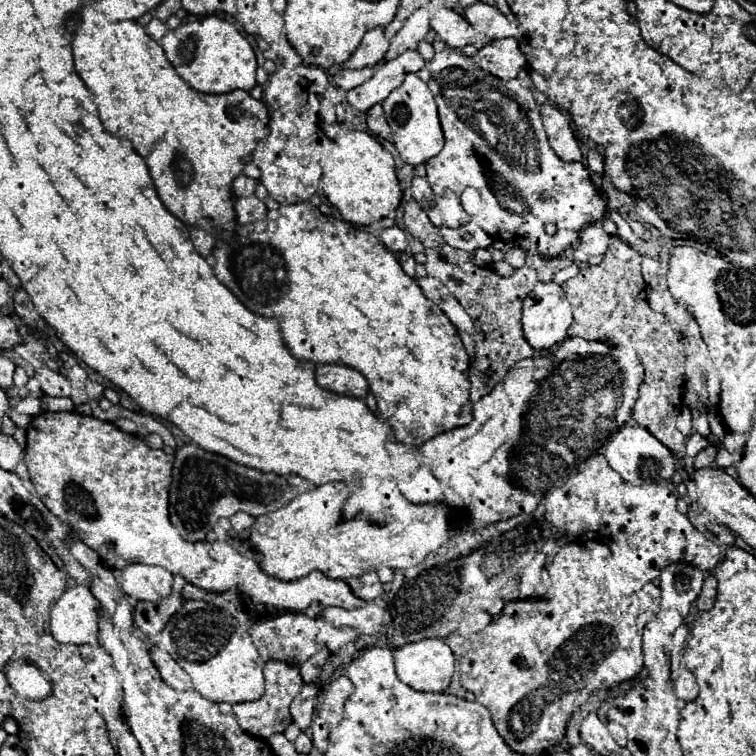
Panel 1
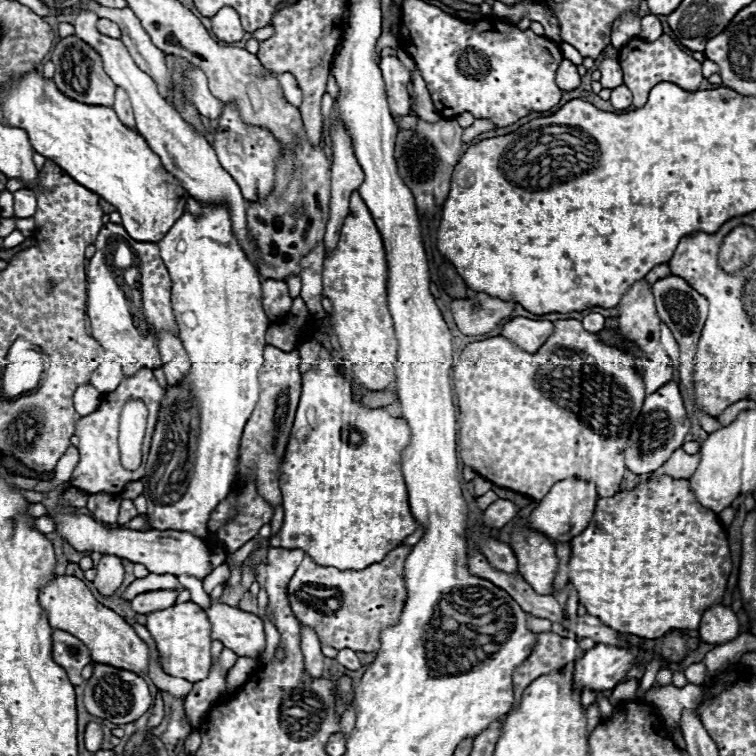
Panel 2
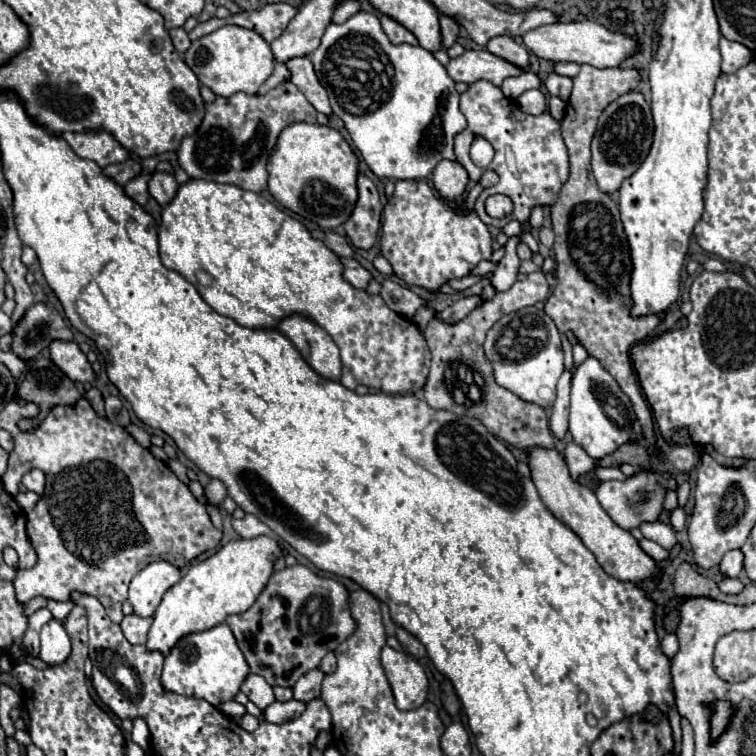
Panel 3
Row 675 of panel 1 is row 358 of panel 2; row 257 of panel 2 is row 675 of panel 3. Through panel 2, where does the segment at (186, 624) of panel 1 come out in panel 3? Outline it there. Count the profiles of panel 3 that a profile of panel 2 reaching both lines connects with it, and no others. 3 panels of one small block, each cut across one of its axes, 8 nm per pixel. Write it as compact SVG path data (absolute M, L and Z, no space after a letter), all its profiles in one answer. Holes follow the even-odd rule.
M218 624L206 632L184 636L166 656L162 670L162 688L190 698L204 698L212 706L232 700L248 676L248 664L240 652L232 630L226 624Z

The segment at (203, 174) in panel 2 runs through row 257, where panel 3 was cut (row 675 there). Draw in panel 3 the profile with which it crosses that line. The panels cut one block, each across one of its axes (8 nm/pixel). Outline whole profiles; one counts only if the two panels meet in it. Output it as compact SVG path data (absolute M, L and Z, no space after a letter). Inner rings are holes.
M248 674L248 678L244 680L242 688L240 688L250 702L254 702L260 710L264 710L266 706L270 706L274 702L274 692L272 686L268 686L268 682L264 678L260 678L258 674Z

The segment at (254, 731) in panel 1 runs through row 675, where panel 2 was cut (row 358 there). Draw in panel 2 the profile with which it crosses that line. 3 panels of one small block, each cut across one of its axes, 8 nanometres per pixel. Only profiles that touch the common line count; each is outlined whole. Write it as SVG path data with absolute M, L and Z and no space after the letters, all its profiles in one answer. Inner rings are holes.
M266 346L264 350L264 366L258 372L258 386L260 386L260 396L256 402L256 408L246 422L242 442L240 442L240 458L238 466L242 474L254 472L256 476L256 486L258 492L272 504L280 504L280 488L278 488L278 470L280 462L286 452L286 444L290 438L292 422L294 422L294 412L300 400L300 372L298 372L298 352L282 352L274 346Z

